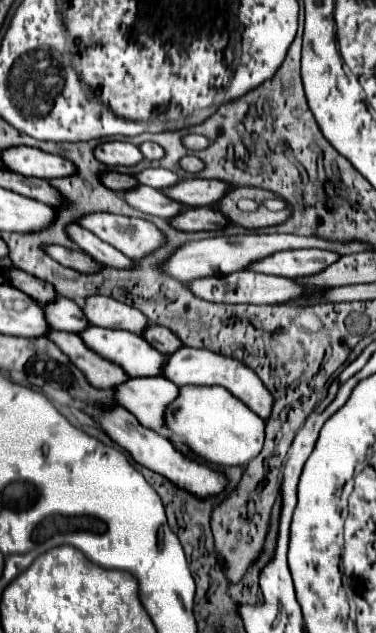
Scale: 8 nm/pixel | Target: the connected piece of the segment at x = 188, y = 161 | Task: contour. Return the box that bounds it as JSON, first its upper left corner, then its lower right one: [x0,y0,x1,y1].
[180,155,202,173]

